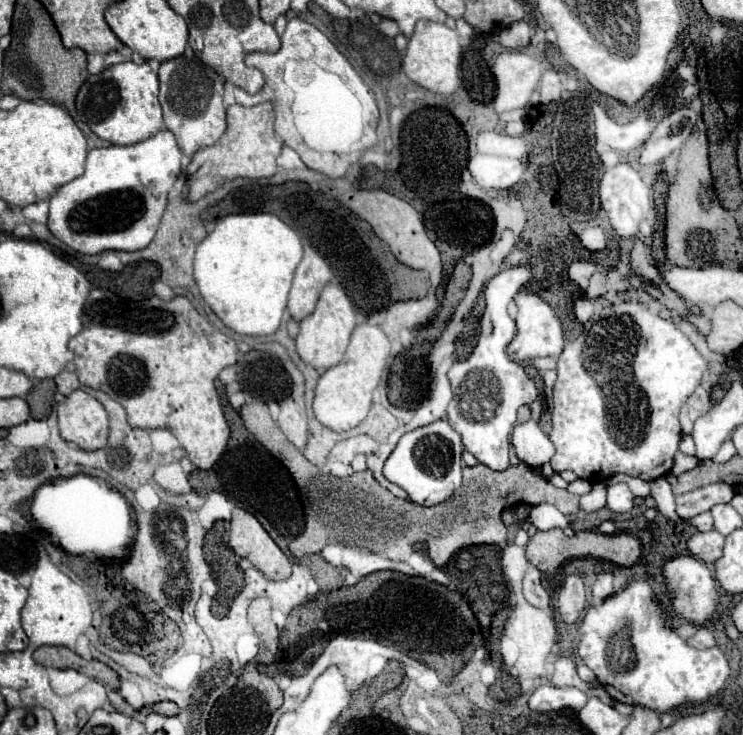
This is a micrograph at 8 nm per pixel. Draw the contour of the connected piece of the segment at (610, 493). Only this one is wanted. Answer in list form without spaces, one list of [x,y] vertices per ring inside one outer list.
[[[611,484],[607,486],[607,508],[611,512],[629,512],[633,508],[633,494],[627,484]]]

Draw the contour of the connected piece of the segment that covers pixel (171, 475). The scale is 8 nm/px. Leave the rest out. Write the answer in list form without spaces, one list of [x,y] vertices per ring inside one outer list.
[[[175,462],[175,464],[165,464],[165,466],[161,466],[161,468],[155,470],[153,478],[155,478],[155,482],[157,482],[163,490],[167,490],[167,492],[171,492],[171,494],[189,494],[189,492],[191,492],[191,486],[189,486],[189,482],[187,482],[189,474],[181,470],[181,467],[183,469],[182,464],[179,466],[179,462]]]

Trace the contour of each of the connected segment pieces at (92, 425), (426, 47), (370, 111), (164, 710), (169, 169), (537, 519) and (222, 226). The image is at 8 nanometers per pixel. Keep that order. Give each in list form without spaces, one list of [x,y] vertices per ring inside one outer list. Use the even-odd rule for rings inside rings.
[[[83,390],[71,392],[57,410],[59,430],[67,442],[83,450],[105,448],[109,434],[109,418],[97,398]]]
[[[421,20],[415,26],[415,34],[409,38],[409,46],[405,50],[405,58],[401,68],[405,70],[407,78],[413,80],[415,84],[443,94],[443,96],[453,96],[463,88],[463,82],[459,78],[459,64],[461,64],[461,42],[459,34],[445,24]]]
[[[293,18],[287,22],[287,30],[281,36],[281,48],[275,54],[251,52],[245,56],[247,68],[263,72],[263,88],[255,94],[247,94],[231,82],[223,82],[223,106],[225,106],[225,130],[227,130],[227,108],[233,104],[255,106],[271,102],[275,120],[273,132],[293,148],[307,168],[321,172],[329,178],[343,178],[347,168],[355,164],[361,154],[377,144],[377,122],[379,110],[375,94],[361,80],[349,60],[331,44],[331,40],[317,30],[313,24]],[[313,64],[317,64],[317,82],[313,82]],[[335,76],[335,82],[333,82]],[[323,82],[323,94],[321,92]]]
[[[157,702],[153,706],[143,708],[143,712],[157,712],[157,714],[163,714],[163,716],[177,716],[179,714],[179,706],[173,704],[173,702]]]
[[[167,126],[131,146],[93,148],[87,154],[85,174],[61,186],[49,200],[51,234],[81,254],[143,250],[159,228],[167,194],[181,172],[181,160],[183,152]]]
[[[537,504],[537,506],[531,510],[529,520],[531,520],[539,530],[551,530],[551,528],[559,526],[559,528],[563,528],[569,536],[575,534],[575,532],[571,530],[571,526],[565,522],[567,518],[565,518],[555,506],[551,506],[551,504]]]
[[[229,214],[217,222],[215,230],[197,246],[195,252],[195,282],[205,304],[217,314],[217,318],[233,332],[243,336],[269,336],[273,334],[283,318],[291,280],[297,264],[301,262],[303,246],[293,228],[289,228],[275,214]]]

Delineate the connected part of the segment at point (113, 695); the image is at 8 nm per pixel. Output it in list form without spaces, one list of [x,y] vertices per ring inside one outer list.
[[[109,692],[109,700],[111,700],[111,704],[113,704],[113,708],[117,710],[117,712],[121,712],[121,714],[125,714],[125,716],[133,716],[135,714],[135,710],[117,694],[117,692]]]

